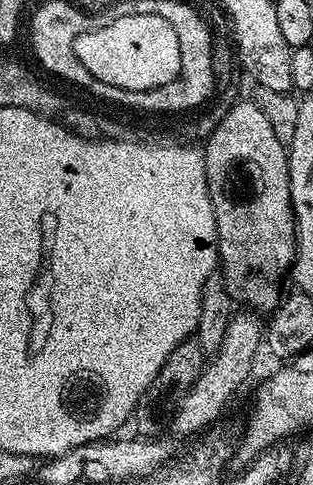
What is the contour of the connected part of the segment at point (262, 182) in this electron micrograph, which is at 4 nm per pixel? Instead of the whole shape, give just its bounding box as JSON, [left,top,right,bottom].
[203,101,297,311]

